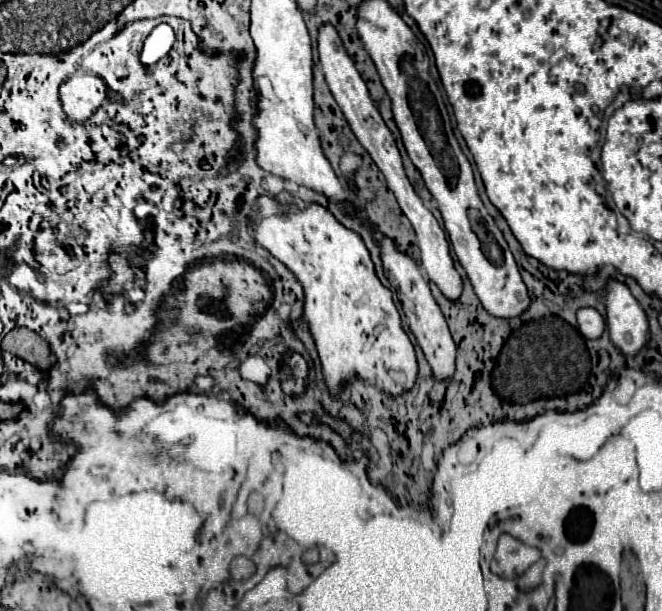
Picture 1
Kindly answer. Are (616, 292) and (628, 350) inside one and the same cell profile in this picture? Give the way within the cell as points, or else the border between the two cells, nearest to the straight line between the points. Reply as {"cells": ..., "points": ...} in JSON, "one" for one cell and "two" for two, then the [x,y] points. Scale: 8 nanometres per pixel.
{"cells":"one","points":[[621,325],[618,337]]}

